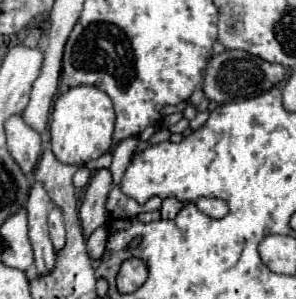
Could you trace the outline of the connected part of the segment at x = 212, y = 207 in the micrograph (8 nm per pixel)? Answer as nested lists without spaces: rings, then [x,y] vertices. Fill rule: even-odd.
[[[201,198],[196,202],[197,207],[212,218],[223,218],[229,212],[225,201],[216,198]]]

